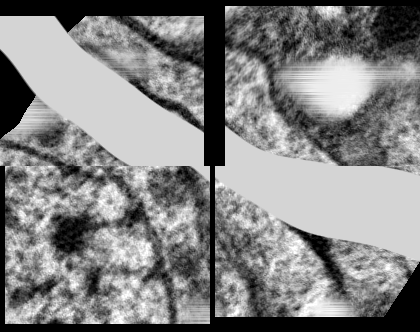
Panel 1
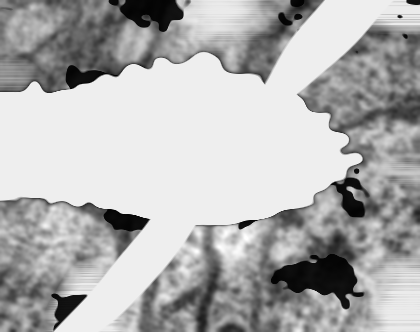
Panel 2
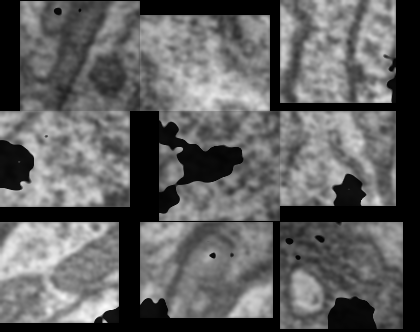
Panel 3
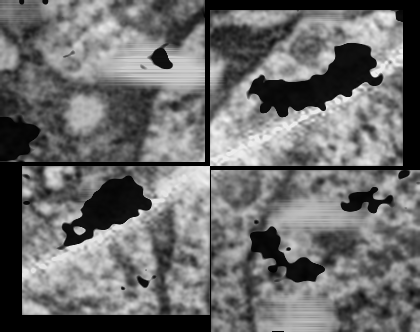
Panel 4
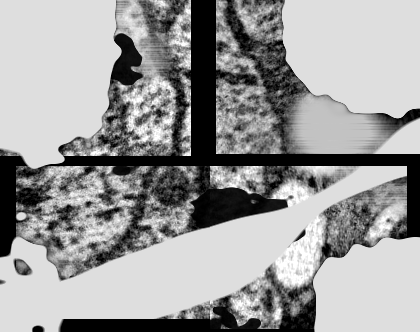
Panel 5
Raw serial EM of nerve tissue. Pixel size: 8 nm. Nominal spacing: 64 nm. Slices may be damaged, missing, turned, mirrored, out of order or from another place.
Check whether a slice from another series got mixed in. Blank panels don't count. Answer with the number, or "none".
none

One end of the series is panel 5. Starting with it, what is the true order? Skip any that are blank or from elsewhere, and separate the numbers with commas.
5, 2, 1, 4, 3

